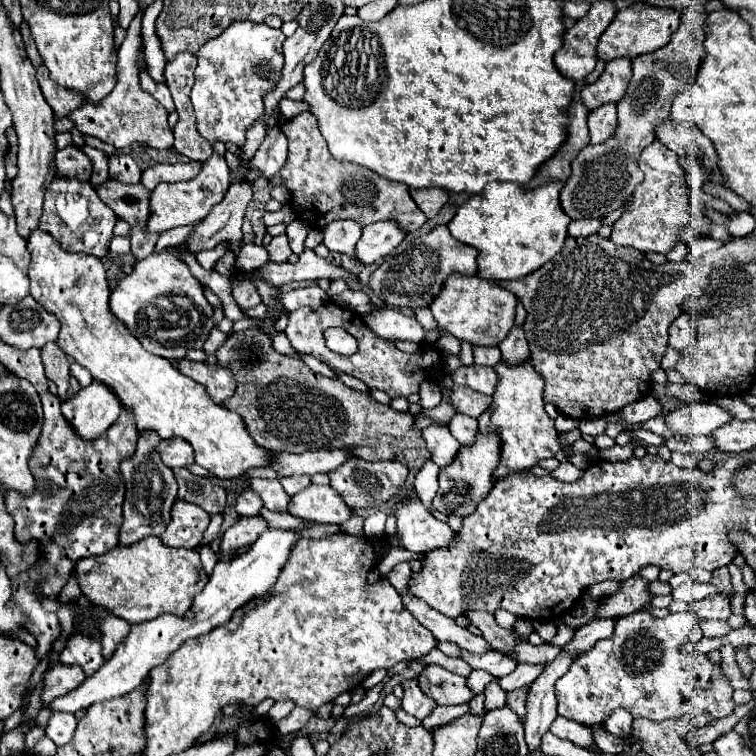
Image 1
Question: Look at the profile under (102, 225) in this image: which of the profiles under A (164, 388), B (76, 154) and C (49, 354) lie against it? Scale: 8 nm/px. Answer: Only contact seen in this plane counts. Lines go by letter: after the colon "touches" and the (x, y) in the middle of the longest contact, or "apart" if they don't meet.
A: touches (64, 248)
B: touches (73, 177)
C: apart

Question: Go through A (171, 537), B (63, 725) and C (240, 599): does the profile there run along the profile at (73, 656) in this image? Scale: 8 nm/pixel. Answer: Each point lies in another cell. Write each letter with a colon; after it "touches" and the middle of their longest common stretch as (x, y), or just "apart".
A: apart
B: apart
C: touches (97, 670)

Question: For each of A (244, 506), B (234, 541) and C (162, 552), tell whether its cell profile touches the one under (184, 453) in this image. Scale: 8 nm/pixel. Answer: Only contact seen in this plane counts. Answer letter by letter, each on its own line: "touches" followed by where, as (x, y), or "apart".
A: apart
B: apart
C: apart

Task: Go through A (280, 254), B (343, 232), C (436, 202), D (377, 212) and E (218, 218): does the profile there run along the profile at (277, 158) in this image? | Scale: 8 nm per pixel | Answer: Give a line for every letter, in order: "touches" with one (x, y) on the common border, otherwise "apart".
A: apart
B: apart
C: apart
D: touches (286, 151)
E: touches (255, 169)

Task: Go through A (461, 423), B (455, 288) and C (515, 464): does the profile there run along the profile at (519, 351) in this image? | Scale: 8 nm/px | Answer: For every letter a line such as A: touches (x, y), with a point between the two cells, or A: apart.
A: apart
B: touches (505, 336)
C: touches (514, 364)

